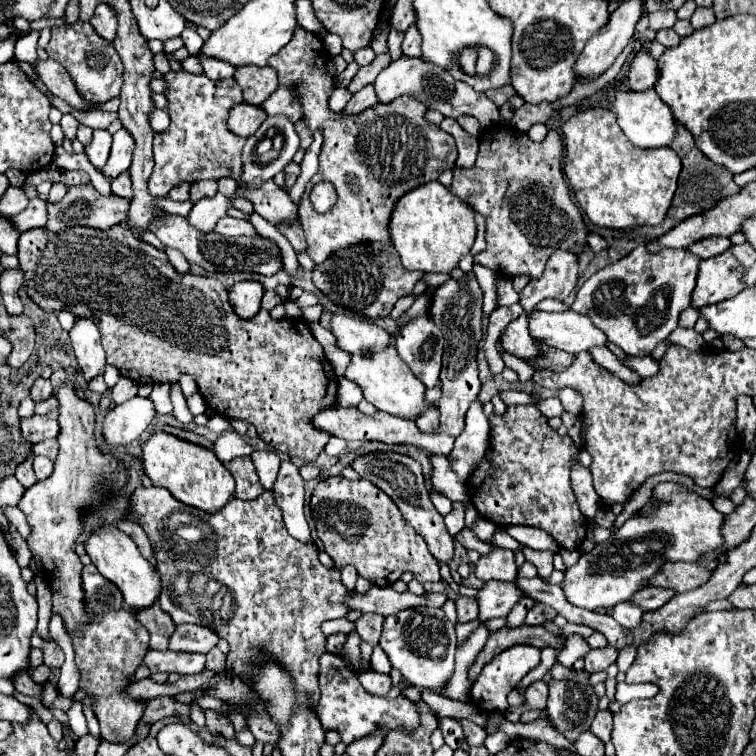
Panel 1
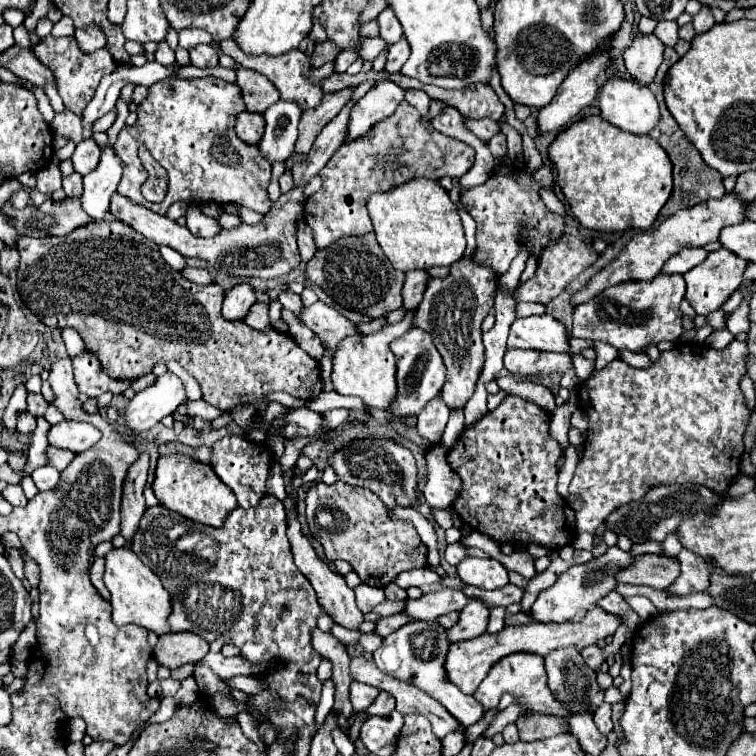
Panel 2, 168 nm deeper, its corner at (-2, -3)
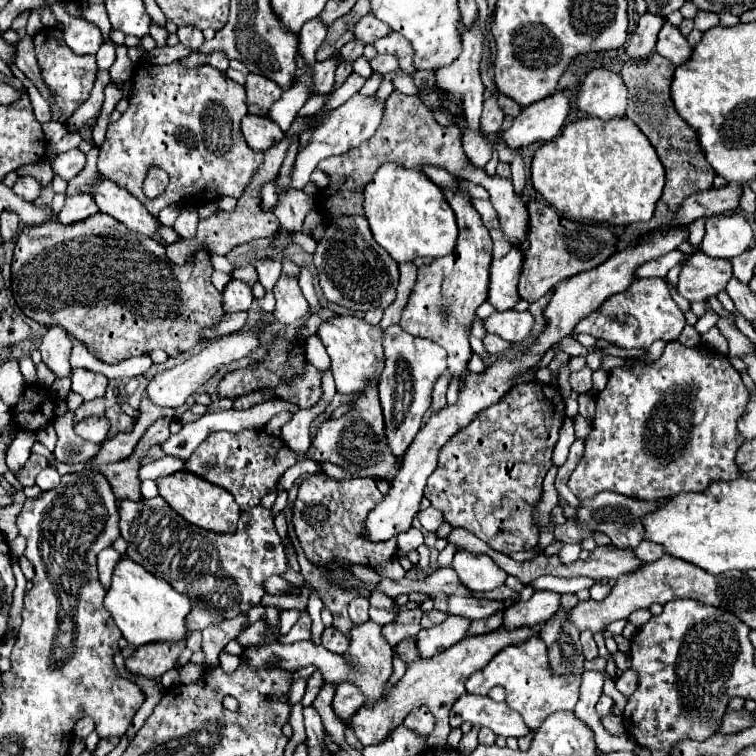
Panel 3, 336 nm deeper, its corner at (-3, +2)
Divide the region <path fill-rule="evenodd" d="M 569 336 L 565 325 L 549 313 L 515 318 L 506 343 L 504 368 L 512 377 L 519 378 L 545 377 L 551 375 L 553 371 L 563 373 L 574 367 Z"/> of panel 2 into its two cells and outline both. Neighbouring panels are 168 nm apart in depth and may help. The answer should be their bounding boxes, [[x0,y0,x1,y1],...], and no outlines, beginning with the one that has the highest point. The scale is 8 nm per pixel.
[[506,313,571,356],[504,348,572,377]]

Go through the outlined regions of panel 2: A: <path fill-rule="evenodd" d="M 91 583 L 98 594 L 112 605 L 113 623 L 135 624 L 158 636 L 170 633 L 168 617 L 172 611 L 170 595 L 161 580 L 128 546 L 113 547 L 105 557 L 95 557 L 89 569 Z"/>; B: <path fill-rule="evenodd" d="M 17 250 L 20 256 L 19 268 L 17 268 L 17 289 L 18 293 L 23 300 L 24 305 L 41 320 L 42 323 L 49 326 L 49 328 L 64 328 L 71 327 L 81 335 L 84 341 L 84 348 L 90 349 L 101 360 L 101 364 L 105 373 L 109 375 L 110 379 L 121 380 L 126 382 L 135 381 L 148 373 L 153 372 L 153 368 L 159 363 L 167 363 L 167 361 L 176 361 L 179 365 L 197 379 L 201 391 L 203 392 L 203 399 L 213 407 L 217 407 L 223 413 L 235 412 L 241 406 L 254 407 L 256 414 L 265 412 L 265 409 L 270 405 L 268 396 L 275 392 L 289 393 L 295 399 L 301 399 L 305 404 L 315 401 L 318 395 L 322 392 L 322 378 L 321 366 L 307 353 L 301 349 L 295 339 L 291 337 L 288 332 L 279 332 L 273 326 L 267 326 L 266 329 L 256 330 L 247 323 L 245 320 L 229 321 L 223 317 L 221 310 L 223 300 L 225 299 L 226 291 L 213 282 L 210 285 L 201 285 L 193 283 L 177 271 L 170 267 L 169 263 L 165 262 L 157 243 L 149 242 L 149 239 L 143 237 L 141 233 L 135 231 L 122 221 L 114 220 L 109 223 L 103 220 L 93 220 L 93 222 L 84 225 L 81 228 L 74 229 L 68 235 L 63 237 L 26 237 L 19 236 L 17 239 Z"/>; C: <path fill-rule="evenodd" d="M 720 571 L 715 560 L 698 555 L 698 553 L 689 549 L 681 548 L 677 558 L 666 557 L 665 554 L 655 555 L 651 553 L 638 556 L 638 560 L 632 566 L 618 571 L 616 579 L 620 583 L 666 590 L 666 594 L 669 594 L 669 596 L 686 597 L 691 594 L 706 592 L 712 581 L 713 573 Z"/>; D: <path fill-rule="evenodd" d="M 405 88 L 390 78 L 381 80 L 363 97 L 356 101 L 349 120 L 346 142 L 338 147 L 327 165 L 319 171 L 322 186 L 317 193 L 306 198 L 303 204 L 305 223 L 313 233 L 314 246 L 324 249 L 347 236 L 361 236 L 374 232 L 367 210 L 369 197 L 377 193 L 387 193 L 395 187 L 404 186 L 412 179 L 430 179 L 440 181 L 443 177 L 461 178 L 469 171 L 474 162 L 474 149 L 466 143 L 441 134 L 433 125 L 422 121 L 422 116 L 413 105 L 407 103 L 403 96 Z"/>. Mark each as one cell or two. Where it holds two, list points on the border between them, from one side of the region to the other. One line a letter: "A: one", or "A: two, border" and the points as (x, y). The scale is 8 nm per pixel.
A: two, border (104, 557), (103, 581), (110, 593), (110, 599)
B: one
C: two, border (677, 557), (679, 561), (679, 575), (665, 589)
D: two, border (404, 100), (389, 116), (381, 118), (365, 134), (346, 140)

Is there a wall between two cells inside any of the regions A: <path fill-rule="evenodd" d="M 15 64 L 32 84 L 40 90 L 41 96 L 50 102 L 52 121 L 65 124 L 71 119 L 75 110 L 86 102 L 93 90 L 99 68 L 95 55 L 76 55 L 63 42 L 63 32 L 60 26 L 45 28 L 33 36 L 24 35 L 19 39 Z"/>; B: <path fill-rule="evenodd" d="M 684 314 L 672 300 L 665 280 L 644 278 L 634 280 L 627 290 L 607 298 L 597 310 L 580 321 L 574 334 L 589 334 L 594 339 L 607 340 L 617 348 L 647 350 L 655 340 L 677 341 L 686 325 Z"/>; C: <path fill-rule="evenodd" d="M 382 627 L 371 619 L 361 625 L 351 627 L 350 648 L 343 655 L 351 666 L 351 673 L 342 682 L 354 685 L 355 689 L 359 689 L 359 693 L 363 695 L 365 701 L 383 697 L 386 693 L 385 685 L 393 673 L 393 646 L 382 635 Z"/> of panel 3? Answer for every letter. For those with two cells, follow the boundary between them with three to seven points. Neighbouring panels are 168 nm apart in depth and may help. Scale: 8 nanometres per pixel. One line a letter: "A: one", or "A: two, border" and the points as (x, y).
A: two, border (33, 37), (32, 42), (36, 63), (40, 77), (51, 94), (52, 99), (50, 102)
B: one
C: one

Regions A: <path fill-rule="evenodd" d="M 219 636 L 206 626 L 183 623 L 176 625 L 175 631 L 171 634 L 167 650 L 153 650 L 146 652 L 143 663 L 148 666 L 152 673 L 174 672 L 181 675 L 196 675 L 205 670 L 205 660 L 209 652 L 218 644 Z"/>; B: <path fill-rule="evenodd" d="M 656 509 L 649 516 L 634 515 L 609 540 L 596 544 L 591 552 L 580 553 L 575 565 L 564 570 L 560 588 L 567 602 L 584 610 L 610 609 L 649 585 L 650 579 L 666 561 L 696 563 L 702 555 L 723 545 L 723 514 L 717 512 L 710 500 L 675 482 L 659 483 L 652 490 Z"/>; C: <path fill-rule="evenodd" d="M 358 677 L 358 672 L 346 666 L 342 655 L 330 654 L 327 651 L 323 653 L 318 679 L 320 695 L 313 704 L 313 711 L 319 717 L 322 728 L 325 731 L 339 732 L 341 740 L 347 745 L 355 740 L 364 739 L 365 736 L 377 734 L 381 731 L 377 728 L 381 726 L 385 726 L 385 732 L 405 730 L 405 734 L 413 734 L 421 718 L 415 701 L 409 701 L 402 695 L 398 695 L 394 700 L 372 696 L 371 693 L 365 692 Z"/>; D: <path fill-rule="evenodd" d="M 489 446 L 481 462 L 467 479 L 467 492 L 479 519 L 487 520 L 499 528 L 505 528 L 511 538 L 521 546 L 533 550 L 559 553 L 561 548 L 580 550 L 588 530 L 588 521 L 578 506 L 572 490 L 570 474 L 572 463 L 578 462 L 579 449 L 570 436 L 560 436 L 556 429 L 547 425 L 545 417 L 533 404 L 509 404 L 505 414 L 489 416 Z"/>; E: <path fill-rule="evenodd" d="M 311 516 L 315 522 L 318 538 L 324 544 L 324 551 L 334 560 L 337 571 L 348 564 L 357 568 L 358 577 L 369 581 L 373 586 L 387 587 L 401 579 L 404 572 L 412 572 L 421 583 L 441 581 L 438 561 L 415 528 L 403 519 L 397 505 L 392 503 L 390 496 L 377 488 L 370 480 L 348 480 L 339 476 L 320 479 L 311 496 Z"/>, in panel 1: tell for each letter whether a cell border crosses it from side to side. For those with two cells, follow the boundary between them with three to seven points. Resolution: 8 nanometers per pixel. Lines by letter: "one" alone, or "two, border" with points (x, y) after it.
A: two, border (167, 649), (186, 651), (204, 654)
B: one
C: one
D: two, border (505, 528), (515, 524), (538, 527), (550, 535), (560, 548)
E: one

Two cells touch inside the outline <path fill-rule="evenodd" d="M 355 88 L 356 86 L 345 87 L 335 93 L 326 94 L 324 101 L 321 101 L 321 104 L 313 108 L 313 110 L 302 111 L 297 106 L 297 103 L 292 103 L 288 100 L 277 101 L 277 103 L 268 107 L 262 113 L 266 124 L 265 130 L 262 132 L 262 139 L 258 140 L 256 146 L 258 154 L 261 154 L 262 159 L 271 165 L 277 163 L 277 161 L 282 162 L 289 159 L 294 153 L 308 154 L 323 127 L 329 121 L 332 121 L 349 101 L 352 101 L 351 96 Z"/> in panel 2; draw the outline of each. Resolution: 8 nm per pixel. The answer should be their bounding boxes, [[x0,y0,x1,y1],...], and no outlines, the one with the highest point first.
[[296,86,356,154],[256,100,302,165]]

